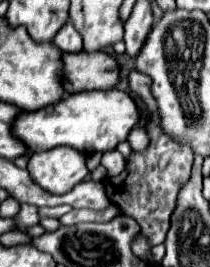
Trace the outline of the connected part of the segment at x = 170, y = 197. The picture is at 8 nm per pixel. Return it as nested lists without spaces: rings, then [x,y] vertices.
[[[133,70],[129,74],[129,88],[131,92],[141,100],[143,110],[147,114],[145,130],[149,132],[149,148],[145,152],[131,152],[129,158],[125,158],[125,170],[119,176],[105,178],[105,192],[109,200],[119,206],[121,214],[131,216],[139,222],[141,234],[145,234],[149,246],[157,246],[165,240],[165,234],[169,230],[169,218],[171,210],[175,208],[175,198],[181,190],[181,186],[189,180],[191,176],[191,166],[193,166],[193,152],[187,146],[175,144],[161,128],[157,122],[157,104],[151,96],[151,80],[149,76]]]

